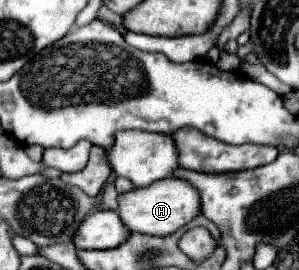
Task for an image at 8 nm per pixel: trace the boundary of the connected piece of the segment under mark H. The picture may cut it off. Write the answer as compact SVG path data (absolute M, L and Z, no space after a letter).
M168 177L160 179L150 187L144 189L132 189L124 195L120 195L120 217L128 229L134 233L148 233L148 235L172 235L180 227L188 225L192 219L202 215L200 211L200 193L198 189L180 177Z

